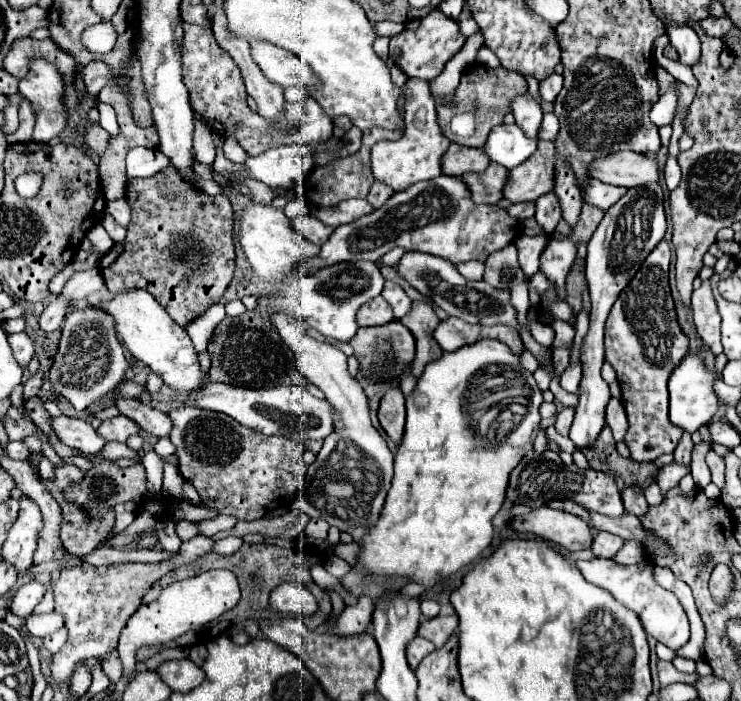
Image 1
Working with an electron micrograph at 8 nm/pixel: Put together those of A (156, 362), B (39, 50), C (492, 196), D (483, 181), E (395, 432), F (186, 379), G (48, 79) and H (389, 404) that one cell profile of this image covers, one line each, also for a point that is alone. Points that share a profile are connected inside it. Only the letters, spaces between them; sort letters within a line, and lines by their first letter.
A F
B
C D
E H
G

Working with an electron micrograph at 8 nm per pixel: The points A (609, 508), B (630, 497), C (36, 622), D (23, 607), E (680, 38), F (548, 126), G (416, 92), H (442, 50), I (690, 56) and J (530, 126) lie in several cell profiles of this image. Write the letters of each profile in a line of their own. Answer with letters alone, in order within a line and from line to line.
A
B
C
D
E I
F
G
H
J

